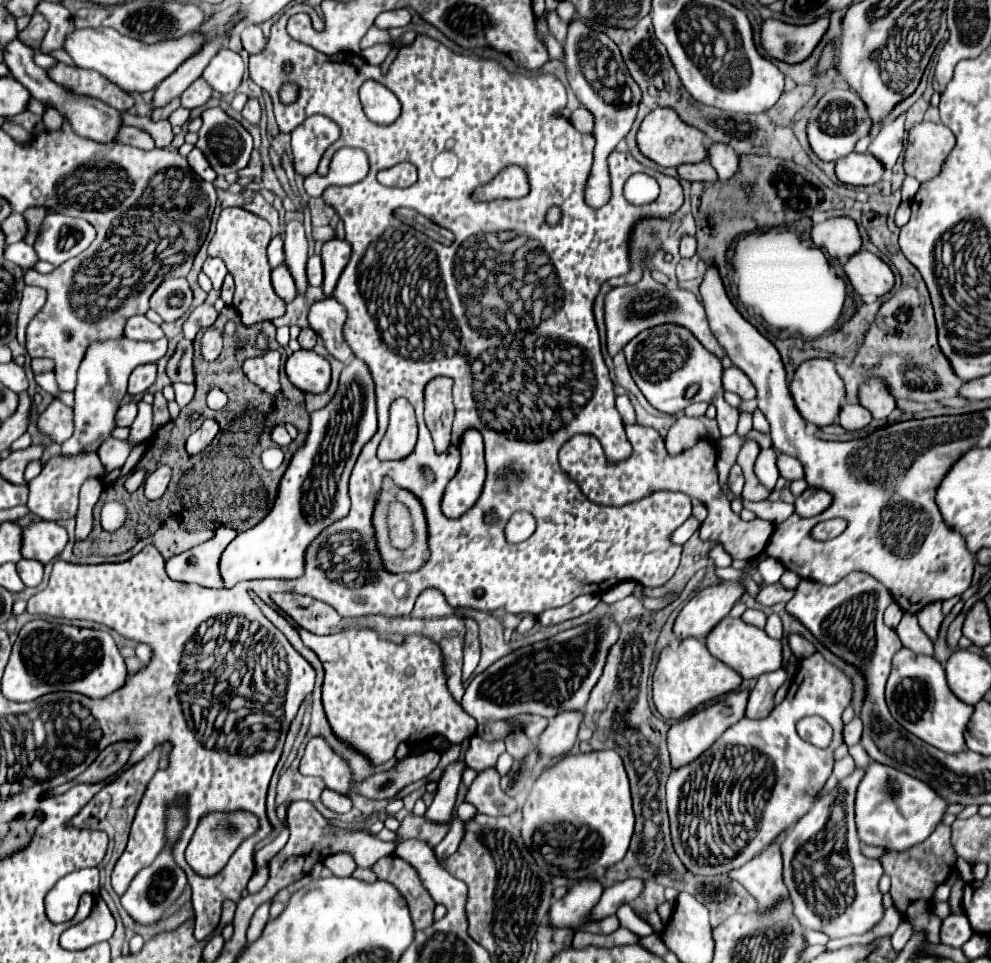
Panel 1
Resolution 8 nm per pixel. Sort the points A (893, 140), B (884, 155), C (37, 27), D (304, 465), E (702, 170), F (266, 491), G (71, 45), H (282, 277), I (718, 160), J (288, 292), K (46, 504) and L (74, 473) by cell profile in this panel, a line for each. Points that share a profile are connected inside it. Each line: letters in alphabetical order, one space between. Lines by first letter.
A B
C
D
E
F
G
H J
I
K L

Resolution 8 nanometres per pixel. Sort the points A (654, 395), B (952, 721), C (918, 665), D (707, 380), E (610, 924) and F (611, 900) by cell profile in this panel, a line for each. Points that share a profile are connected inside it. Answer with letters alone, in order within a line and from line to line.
A D
B C
E
F

